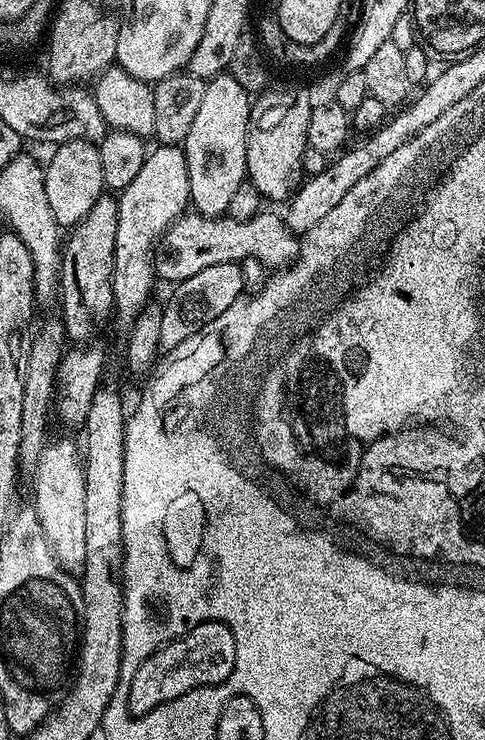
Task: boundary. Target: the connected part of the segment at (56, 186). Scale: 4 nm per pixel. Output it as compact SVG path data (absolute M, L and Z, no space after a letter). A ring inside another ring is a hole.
M65 140L55 145L52 157L44 168L44 185L46 198L50 202L50 210L54 210L54 218L62 226L75 226L84 220L91 207L100 196L105 195L104 179L102 178L102 158L100 149L93 141Z

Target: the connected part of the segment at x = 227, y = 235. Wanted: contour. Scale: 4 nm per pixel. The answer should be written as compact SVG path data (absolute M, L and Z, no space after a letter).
M260 210L254 218L236 220L231 214L219 218L185 214L179 216L161 236L160 243L154 249L154 263L157 277L161 281L179 282L193 277L206 266L240 264L244 260L257 260L272 268L268 270L283 270L294 263L299 254L300 240L297 233L291 232L285 224L283 215L275 216L272 212Z

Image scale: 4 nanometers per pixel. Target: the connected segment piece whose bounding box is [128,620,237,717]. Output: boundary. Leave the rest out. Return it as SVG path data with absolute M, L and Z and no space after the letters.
M216 620L189 629L183 636L165 643L139 664L128 687L128 710L135 717L164 705L198 688L221 684L233 672L237 660L234 636L224 623Z

